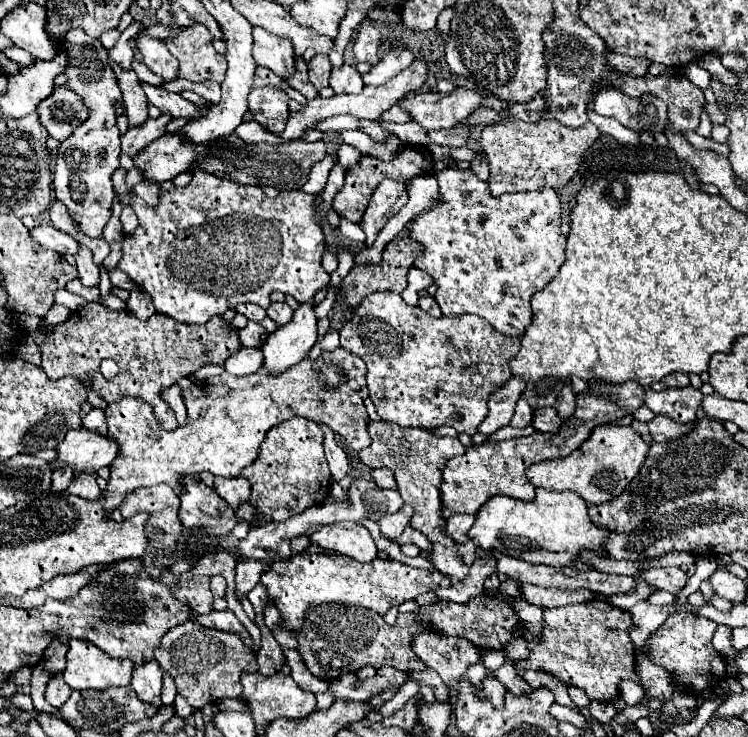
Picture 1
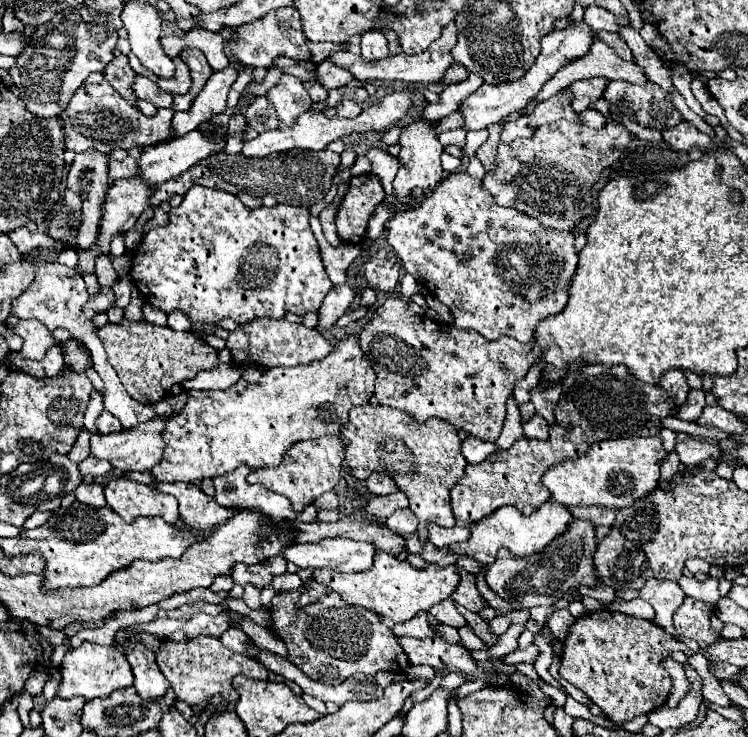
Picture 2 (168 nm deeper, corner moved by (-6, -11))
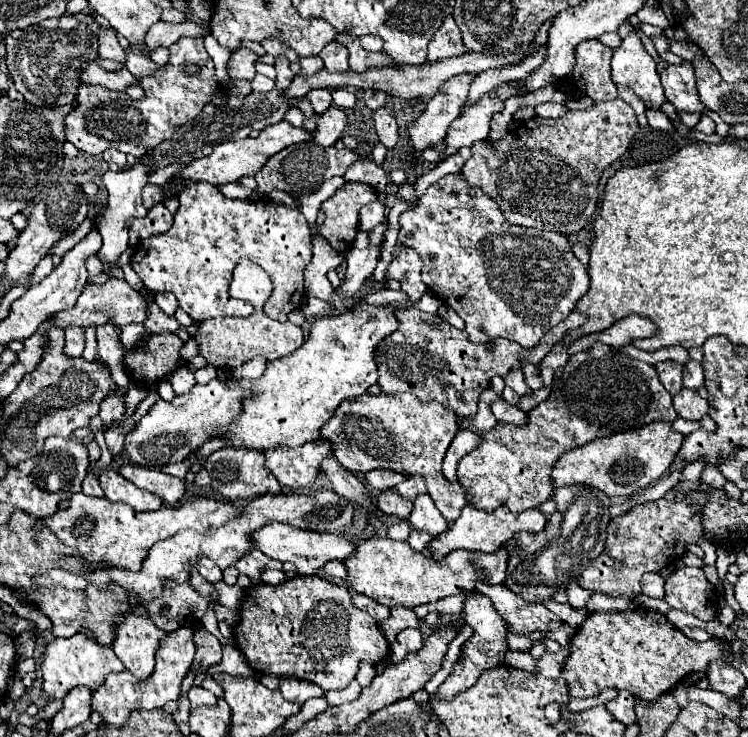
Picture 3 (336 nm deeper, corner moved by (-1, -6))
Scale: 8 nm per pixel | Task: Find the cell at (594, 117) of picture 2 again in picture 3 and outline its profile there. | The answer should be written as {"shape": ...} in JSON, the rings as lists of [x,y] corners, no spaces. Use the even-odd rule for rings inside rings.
{"shape":[[[542,103],[536,107],[536,113],[538,117],[546,119],[546,117],[562,117],[564,113],[568,113],[568,107],[564,103]]]}

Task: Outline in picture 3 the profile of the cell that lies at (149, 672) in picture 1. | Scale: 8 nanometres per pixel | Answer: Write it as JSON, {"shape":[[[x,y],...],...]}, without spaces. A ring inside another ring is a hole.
{"shape":[[[128,613],[124,623],[118,625],[118,637],[112,649],[136,679],[148,679],[154,669],[154,655],[166,635],[148,617]]]}

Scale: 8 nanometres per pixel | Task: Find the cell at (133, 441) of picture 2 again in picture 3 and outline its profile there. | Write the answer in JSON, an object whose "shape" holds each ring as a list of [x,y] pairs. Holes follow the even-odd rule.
{"shape":[[[212,379],[206,385],[194,385],[188,393],[176,395],[172,401],[156,401],[124,439],[128,461],[140,467],[160,467],[186,459],[186,455],[194,451],[192,443],[206,443],[210,437],[226,431],[228,423],[240,411],[240,399],[246,395],[240,387],[228,389],[220,379]]]}

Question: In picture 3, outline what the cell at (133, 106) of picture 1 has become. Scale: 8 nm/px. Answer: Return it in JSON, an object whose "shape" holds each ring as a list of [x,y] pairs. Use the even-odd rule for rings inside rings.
{"shape":[[[102,29],[98,35],[98,55],[100,59],[110,59],[116,63],[124,63],[124,49],[118,43],[116,31],[114,29]]]}

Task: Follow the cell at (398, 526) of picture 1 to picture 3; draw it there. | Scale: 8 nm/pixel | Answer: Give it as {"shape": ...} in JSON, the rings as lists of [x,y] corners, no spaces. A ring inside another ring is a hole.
{"shape":[[[386,489],[378,495],[378,507],[388,515],[398,515],[398,517],[408,519],[412,511],[412,501],[400,497],[394,489]]]}

